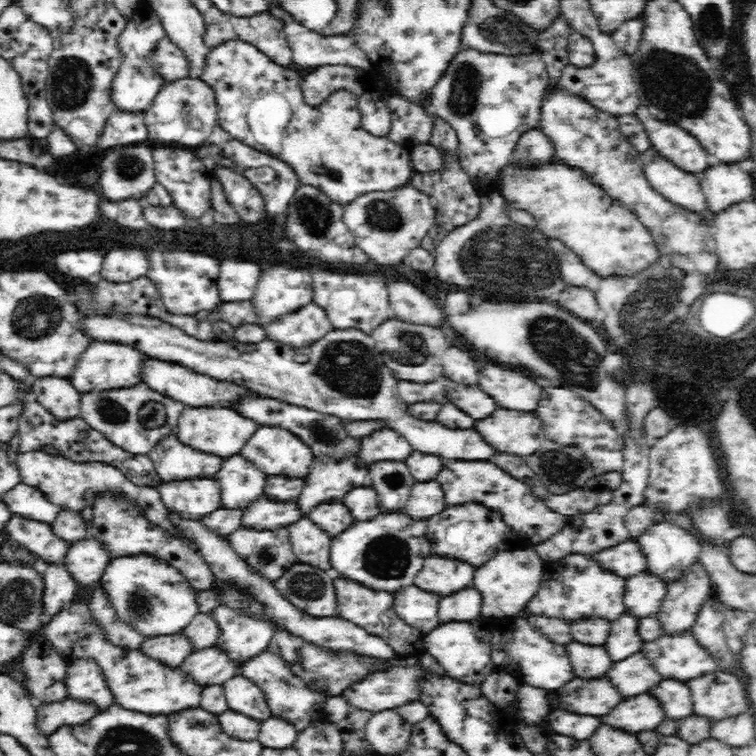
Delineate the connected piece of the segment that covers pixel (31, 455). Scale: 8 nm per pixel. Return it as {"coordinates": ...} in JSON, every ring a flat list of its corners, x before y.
{"coordinates":[[48,449,20,452,16,456,15,464,18,467,22,483,38,488,50,500,60,504,63,510,70,509,89,513,91,498,96,493,102,492,103,489,109,489,110,492,124,492,125,496,133,497,133,500,137,500,138,504,144,505,145,517,150,522,159,524,162,528,169,529,169,532,174,532,176,535,184,535,179,532,178,528,174,528,174,524,168,519,167,506,162,504,156,488,132,484,133,481,129,477,111,464,103,462,79,463,78,461,68,460,62,455,54,455]]}

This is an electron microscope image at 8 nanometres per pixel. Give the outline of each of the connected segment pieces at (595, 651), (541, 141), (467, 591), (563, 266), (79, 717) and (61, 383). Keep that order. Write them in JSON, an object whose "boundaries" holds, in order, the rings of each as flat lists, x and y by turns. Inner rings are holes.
{"boundaries":[[[570,642,566,648,570,648,570,660,574,660,574,672,578,672,580,678,605,677,604,674,614,664,604,646,588,646,580,642]],[[540,128,527,131,520,137,512,153,514,161,525,164,546,164,555,156,549,136,542,133]],[[463,588,460,592,441,597,440,623,478,619,484,603,485,598,476,588]],[[549,239,549,245,558,255,561,275,565,283,570,284,570,286,590,286,590,278,594,278,596,272,588,268,584,260,563,242]],[[68,697,62,702,37,704,37,712,40,713,38,725,41,726,42,730,45,730,46,735,50,736,56,729,59,728,59,726,62,726,62,724,84,724,93,716,96,716,100,711,102,710,93,702,76,700,75,698]],[[44,376,34,378,30,384,37,400,58,421,71,420,79,416,82,393,72,386,69,378]]]}

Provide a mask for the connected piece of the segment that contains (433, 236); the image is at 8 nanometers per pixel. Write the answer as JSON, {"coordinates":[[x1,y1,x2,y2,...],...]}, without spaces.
{"coordinates":[[448,162,448,167,440,171,415,172,410,186,431,197,437,210,434,228,432,227,432,230,427,232,428,236,424,236,421,242,421,246,426,250,432,250,451,230,478,216,481,202,480,192,473,186,473,182,470,181,470,177,460,163]]}

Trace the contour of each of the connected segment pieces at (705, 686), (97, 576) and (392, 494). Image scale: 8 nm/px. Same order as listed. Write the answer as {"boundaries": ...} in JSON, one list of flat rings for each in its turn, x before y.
{"boundaries":[[[725,671,714,672,714,674,710,675,706,674,706,676,700,676,700,678,688,681,688,686,693,696,694,713,707,716,713,722,751,711,747,684,744,684,734,674]],[[86,538,70,545,64,561,77,583,86,587,101,580,106,567,114,558,105,544,95,538]],[[384,460,372,463,368,470,369,484,372,482,371,487,377,492,381,512,390,513,398,511,398,508,402,512,412,484,416,484,408,465,398,460]]]}

